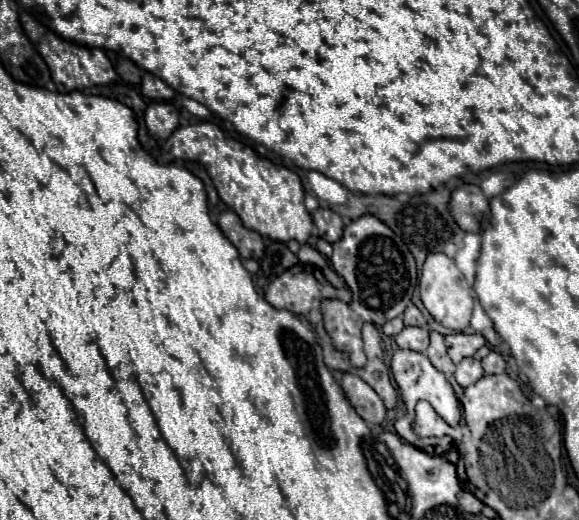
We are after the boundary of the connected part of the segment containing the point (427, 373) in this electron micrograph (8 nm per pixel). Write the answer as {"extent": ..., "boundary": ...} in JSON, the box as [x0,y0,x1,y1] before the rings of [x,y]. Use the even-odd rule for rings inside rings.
{"extent":[392,350,462,456],"boundary":[[[396,350],[394,356],[392,356],[392,374],[394,374],[394,380],[400,388],[400,398],[406,406],[406,414],[396,420],[394,428],[398,432],[398,436],[402,436],[406,442],[410,442],[412,446],[416,446],[418,450],[424,450],[426,454],[432,454],[432,456],[442,456],[446,454],[450,448],[452,448],[452,438],[450,436],[444,436],[444,438],[418,438],[414,432],[412,432],[412,420],[414,420],[414,404],[418,400],[428,400],[432,404],[432,408],[442,416],[442,420],[450,426],[458,426],[462,418],[462,407],[452,386],[448,384],[446,376],[436,370],[432,366],[432,362],[428,360],[426,354],[420,354],[420,352],[414,352],[414,350]]]}

